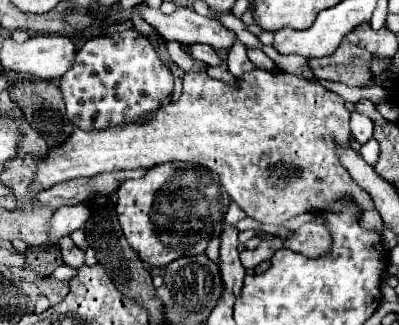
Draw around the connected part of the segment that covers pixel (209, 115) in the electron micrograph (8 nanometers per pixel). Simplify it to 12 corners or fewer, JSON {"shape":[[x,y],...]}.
{"shape":[[286,72],[72,136],[32,190],[202,164],[262,224],[372,198],[344,100]]}

